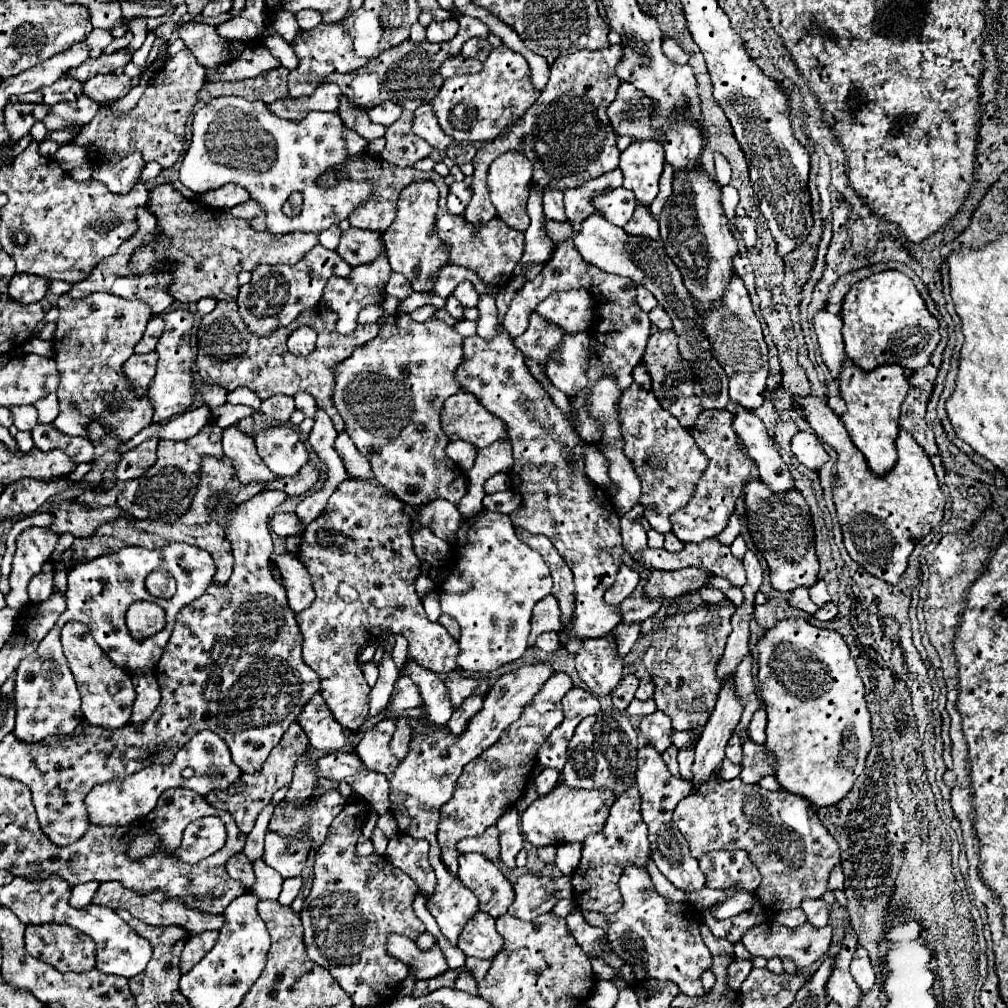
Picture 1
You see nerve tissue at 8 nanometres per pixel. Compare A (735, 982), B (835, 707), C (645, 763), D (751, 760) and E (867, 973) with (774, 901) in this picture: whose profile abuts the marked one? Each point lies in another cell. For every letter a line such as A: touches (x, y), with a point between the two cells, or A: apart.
A: apart
B: touches (802, 796)
C: touches (679, 830)
D: touches (745, 782)
E: apart

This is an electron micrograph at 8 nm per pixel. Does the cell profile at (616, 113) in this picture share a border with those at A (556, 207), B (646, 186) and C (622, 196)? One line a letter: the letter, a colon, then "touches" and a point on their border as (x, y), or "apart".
A: apart
B: touches (647, 139)
C: apart

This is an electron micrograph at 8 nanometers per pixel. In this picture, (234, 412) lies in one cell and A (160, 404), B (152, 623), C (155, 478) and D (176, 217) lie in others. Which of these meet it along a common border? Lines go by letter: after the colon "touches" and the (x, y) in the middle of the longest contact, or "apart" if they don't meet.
A: apart
B: apart
C: touches (216, 424)
D: apart

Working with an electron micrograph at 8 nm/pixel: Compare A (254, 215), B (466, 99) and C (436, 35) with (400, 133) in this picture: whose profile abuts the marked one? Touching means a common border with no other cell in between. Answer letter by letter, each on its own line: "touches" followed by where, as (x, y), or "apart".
A: apart
B: apart
C: apart

